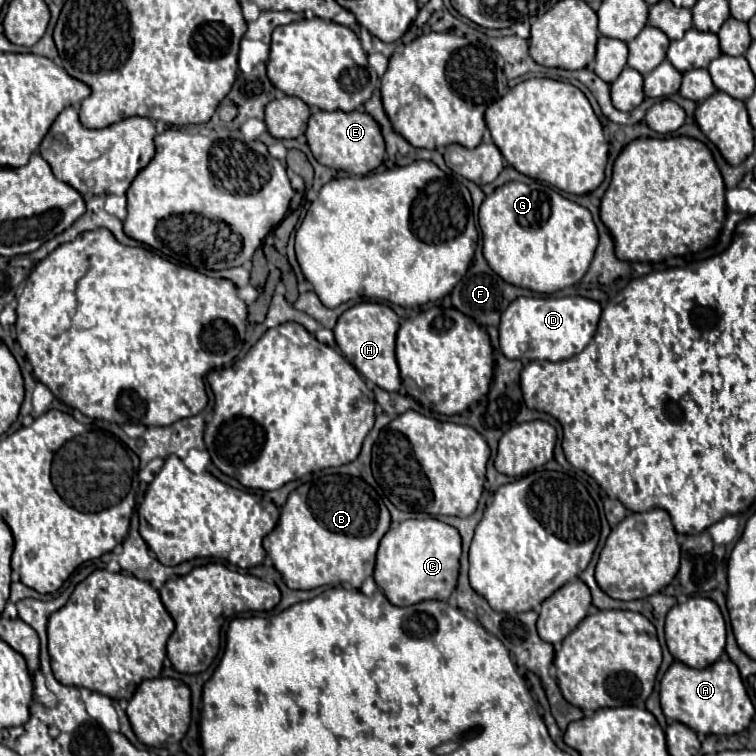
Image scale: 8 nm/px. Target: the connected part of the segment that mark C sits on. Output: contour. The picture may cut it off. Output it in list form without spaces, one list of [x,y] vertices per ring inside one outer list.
[[[435,518],[405,520],[393,526],[381,540],[373,578],[395,606],[413,606],[423,600],[447,600],[457,586],[461,558],[459,532]]]

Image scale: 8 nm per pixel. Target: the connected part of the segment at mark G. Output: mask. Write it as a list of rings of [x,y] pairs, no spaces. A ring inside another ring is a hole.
[[[507,182],[479,208],[483,256],[509,284],[551,294],[577,284],[591,266],[597,248],[597,226],[591,212],[555,192],[545,182]]]

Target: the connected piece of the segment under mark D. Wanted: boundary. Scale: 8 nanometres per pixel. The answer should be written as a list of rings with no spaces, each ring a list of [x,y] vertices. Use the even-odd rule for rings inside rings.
[[[521,296],[515,298],[501,316],[499,344],[507,358],[515,360],[567,360],[581,352],[597,330],[601,306],[595,300],[581,296]]]

